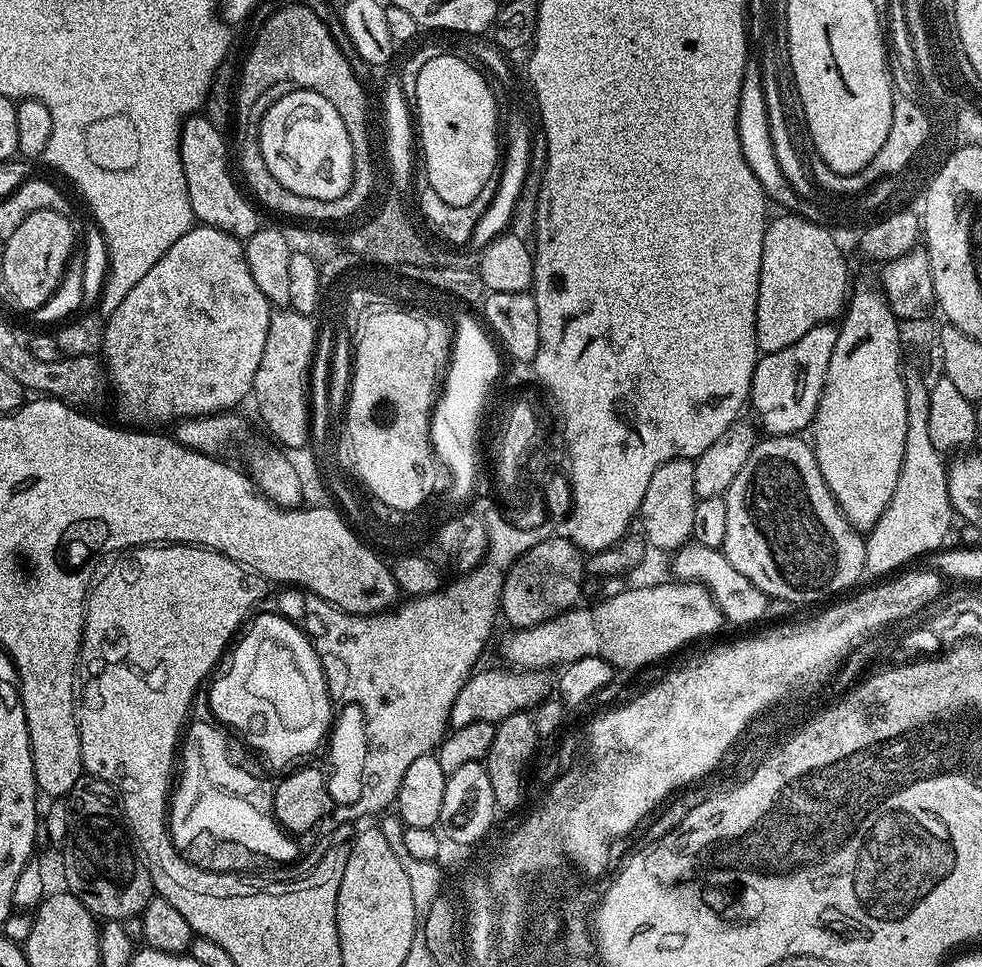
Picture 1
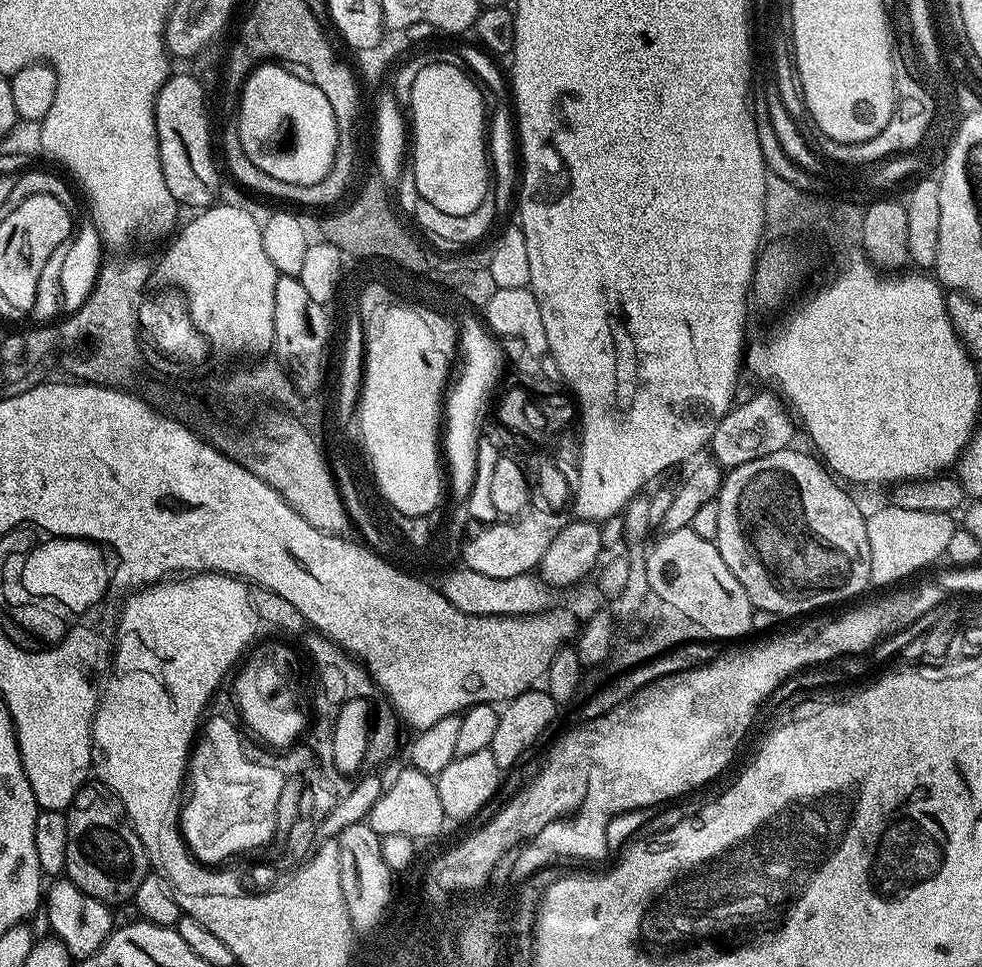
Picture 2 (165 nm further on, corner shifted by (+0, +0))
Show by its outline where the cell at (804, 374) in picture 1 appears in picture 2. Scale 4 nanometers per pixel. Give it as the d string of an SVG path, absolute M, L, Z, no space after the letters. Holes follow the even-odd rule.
M768 390L760 391L764 392L758 393L741 405L735 405L715 428L712 439L709 440L711 457L723 469L731 470L745 465L746 462L765 457L766 454L777 453L793 443L794 417L791 411L779 395Z

